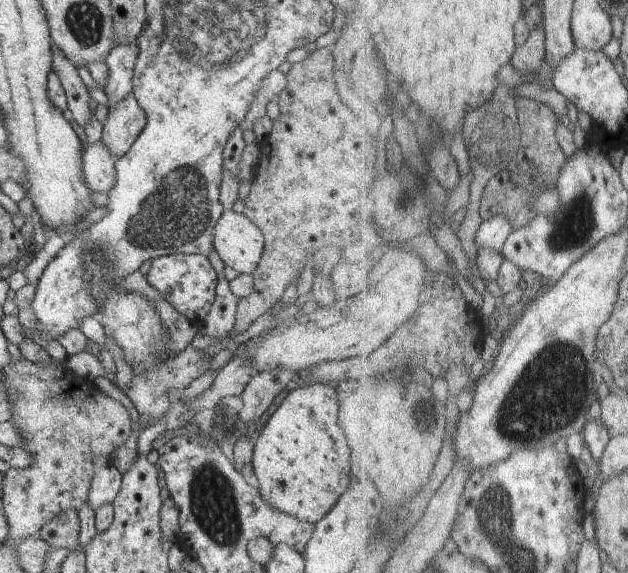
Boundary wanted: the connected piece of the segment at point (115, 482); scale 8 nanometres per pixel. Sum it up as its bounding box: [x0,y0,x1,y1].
[88,457,122,511]

